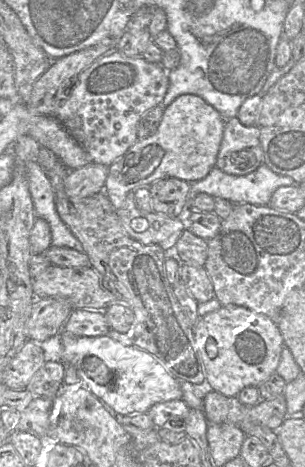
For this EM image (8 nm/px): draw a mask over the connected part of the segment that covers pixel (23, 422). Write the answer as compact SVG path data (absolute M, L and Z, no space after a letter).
M35 397L29 406L20 413L17 430L28 432L41 438L49 438L49 416L54 398Z

